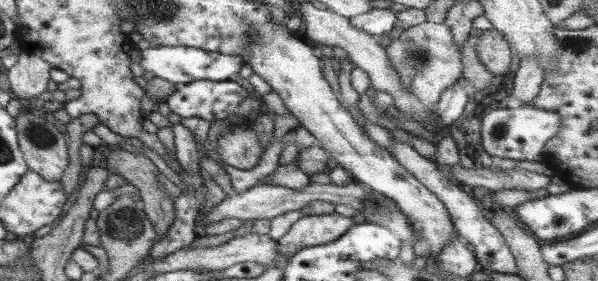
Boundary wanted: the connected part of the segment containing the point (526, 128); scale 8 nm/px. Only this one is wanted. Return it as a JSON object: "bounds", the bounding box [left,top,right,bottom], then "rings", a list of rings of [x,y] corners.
{"bounds":[481,106,559,161],"rings":[[[519,106],[517,108],[497,108],[481,117],[481,146],[489,157],[505,158],[517,161],[542,161],[542,148],[549,137],[559,129],[559,114],[535,108]]]}

